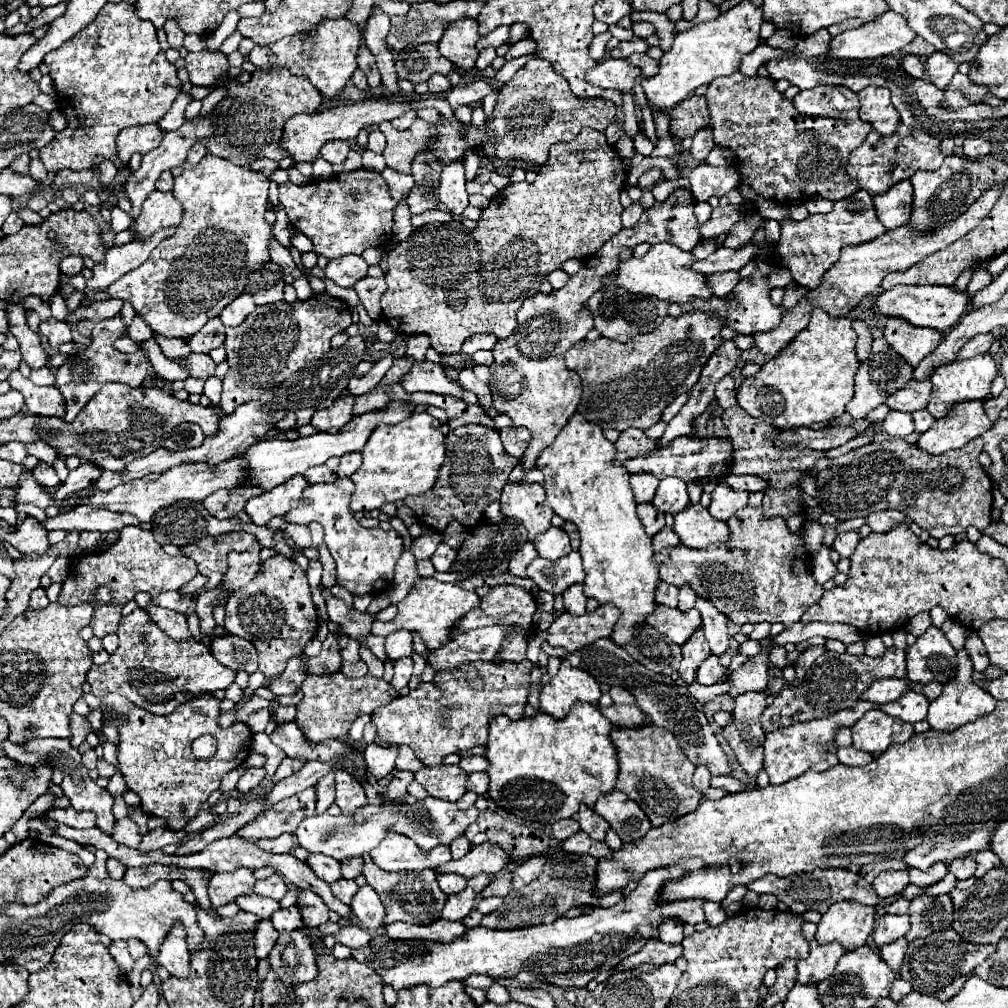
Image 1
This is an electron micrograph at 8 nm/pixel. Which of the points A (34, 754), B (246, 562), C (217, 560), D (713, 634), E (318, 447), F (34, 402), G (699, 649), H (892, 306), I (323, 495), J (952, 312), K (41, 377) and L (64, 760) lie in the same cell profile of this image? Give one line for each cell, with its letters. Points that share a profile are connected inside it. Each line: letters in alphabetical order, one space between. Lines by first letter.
A L
B
C
D
E
F
G
H J
I
K

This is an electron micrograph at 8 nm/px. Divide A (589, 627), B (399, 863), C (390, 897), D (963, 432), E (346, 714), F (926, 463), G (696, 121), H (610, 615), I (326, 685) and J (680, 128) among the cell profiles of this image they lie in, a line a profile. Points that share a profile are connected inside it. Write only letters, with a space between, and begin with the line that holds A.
A H
B
C
D
E I
F
G J

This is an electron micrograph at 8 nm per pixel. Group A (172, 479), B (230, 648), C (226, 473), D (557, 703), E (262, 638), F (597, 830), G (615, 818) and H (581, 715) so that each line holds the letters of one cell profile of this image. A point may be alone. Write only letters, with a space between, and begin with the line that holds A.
A C
B
D
E
F
G
H

